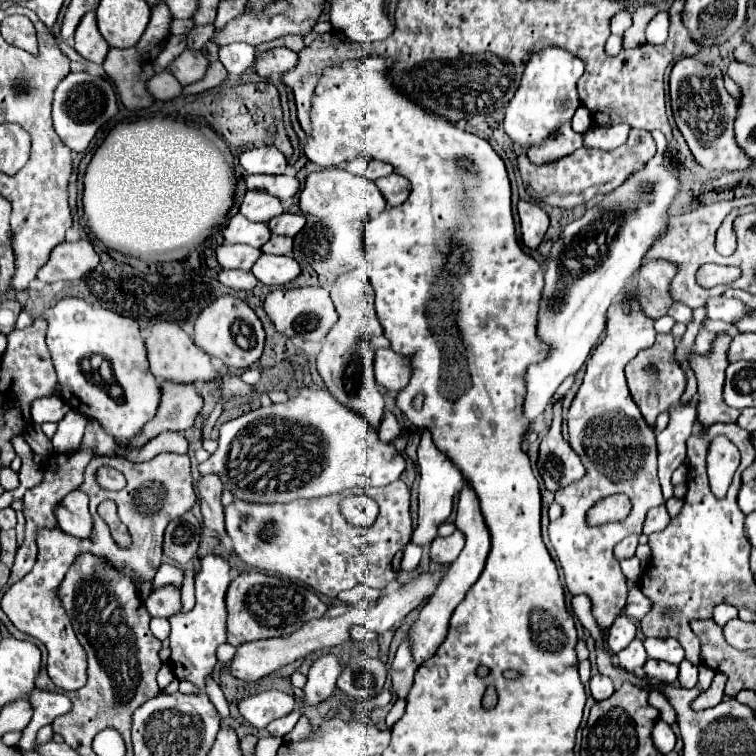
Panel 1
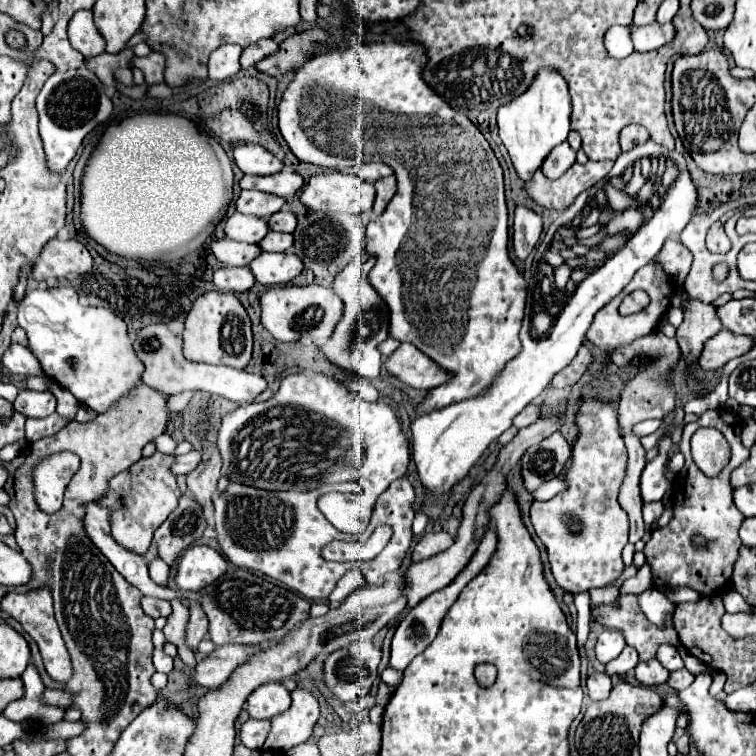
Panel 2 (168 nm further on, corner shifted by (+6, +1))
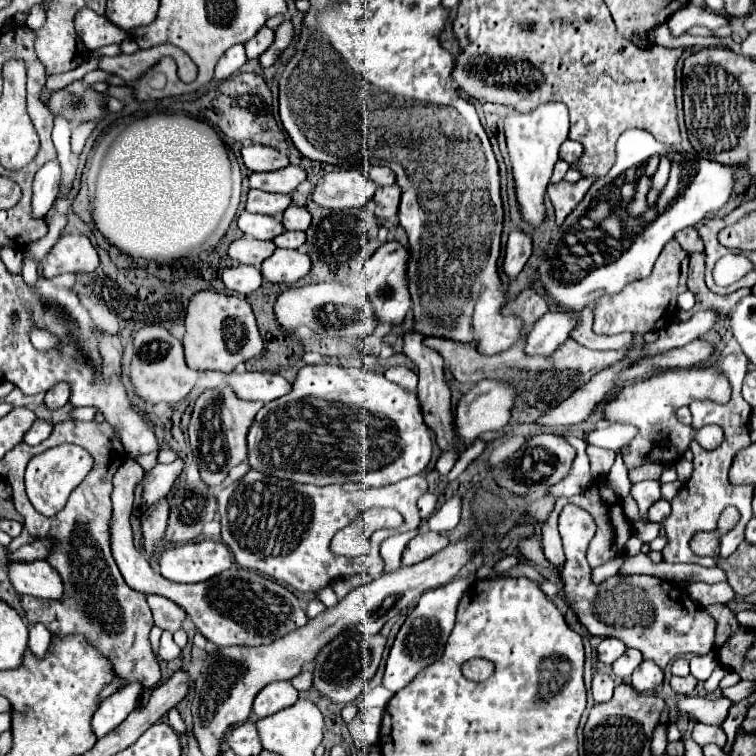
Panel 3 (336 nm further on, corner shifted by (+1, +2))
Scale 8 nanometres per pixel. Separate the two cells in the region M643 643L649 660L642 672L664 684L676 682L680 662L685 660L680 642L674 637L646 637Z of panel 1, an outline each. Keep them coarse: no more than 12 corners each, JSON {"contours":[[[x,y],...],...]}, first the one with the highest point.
{"contours":[[[646,637],[649,658],[677,665],[685,650],[674,637]],[[649,658],[642,672],[664,684],[678,679],[679,665]]]}

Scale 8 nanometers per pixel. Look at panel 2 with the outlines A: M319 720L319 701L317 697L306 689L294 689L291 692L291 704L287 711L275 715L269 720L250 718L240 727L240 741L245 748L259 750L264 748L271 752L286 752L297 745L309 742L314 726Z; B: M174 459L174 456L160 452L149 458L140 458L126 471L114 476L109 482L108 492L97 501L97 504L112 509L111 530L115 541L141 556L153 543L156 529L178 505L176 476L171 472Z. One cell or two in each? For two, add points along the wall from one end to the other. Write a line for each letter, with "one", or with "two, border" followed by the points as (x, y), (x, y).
A: two, border (269, 719), (270, 728), (265, 736), (263, 747)
B: one

